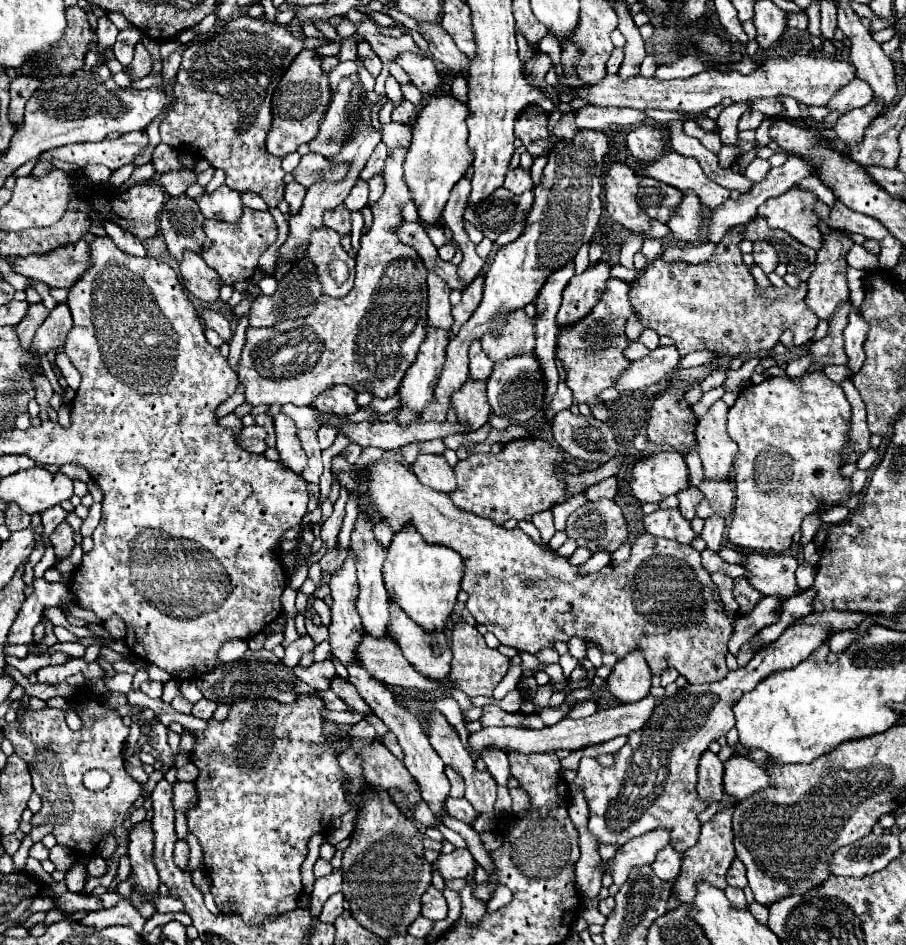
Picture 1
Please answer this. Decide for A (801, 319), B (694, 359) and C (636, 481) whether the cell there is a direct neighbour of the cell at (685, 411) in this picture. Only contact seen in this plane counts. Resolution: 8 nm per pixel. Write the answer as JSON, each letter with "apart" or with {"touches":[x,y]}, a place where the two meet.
{"A":"apart","B":"apart","C":{"touches":[679,453]}}

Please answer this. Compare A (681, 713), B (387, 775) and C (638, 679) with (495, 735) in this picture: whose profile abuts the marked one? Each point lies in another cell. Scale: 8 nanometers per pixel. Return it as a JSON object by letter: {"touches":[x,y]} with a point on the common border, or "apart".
{"A":{"touches":[646,721]},"B":"apart","C":{"touches":[634,701]}}

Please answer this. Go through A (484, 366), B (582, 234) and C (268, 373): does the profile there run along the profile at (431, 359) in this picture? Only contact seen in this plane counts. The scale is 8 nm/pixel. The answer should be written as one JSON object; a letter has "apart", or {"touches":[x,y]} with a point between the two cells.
{"A":"apart","B":{"touches":[438,378]},"C":{"touches":[414,359]}}

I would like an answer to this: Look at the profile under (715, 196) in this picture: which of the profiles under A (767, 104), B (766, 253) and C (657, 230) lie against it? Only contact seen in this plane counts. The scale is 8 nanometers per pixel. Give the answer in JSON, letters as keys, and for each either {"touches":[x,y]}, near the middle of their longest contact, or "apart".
{"A":"apart","B":"apart","C":"apart"}

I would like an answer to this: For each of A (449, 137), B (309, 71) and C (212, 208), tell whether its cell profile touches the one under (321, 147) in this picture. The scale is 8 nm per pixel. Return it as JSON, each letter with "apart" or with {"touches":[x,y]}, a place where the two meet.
{"A":"apart","B":{"touches":[321,120]},"C":"apart"}

